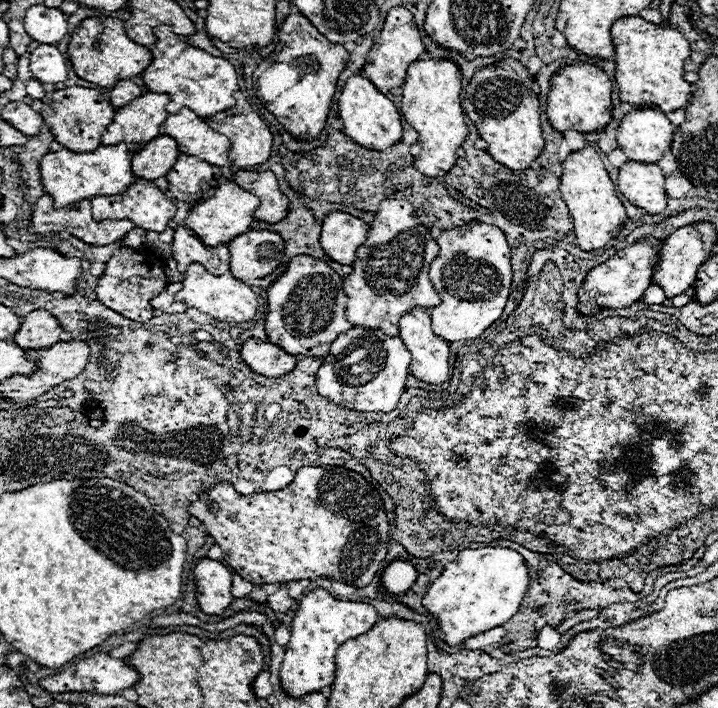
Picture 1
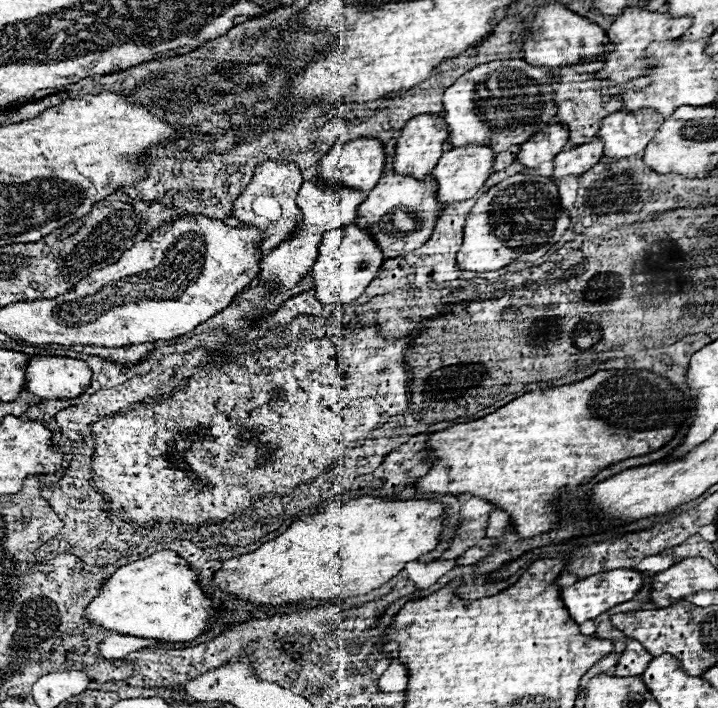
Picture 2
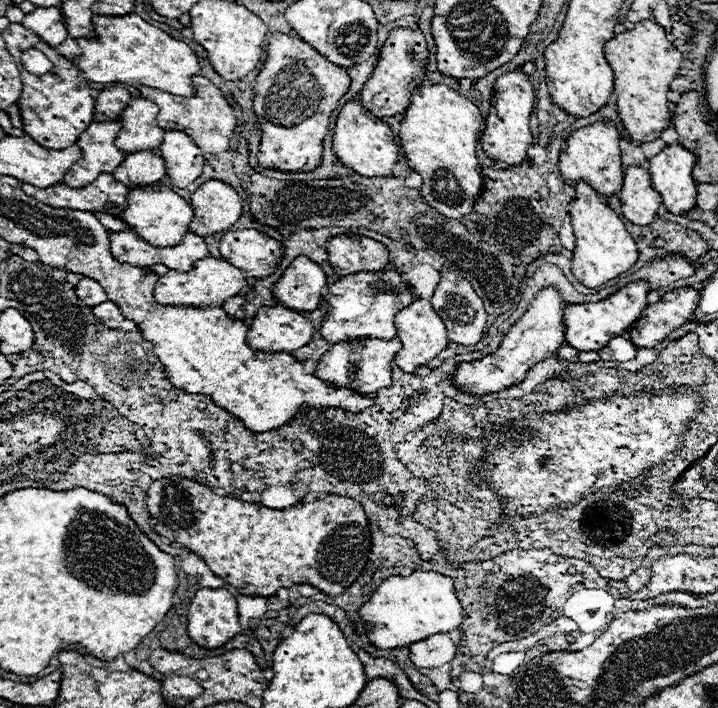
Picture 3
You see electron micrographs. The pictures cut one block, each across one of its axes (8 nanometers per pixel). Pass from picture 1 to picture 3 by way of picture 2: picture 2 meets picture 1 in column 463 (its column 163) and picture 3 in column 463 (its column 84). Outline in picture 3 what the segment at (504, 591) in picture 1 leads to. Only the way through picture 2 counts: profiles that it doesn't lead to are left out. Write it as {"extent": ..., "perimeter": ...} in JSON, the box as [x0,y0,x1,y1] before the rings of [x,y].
{"extent":[360,570,464,648],"perimeter":[[[418,570],[410,576],[390,576],[372,594],[372,598],[362,604],[360,618],[366,622],[370,642],[380,648],[402,648],[432,634],[450,632],[462,624],[464,610],[456,596],[454,580],[440,572]]]}

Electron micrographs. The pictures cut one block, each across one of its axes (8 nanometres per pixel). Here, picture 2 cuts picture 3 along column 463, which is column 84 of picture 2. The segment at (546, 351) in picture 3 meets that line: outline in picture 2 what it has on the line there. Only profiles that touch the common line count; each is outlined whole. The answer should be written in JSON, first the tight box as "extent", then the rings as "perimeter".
{"extent":[26,356,92,400],"perimeter":[[[34,356],[26,366],[26,390],[42,400],[64,400],[80,396],[92,380],[82,360],[64,356]]]}

